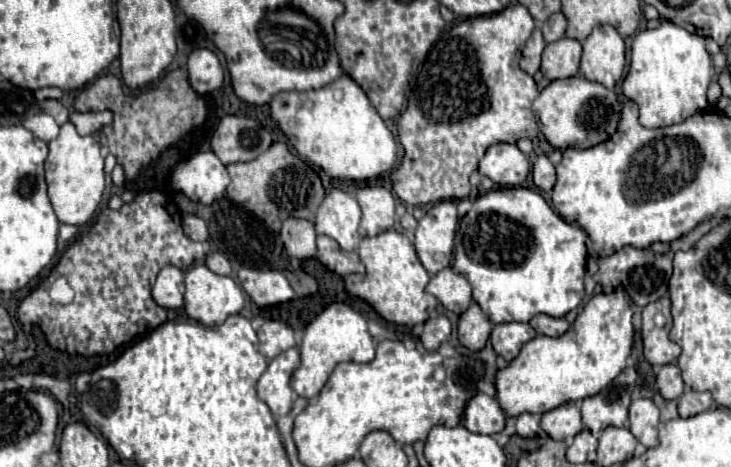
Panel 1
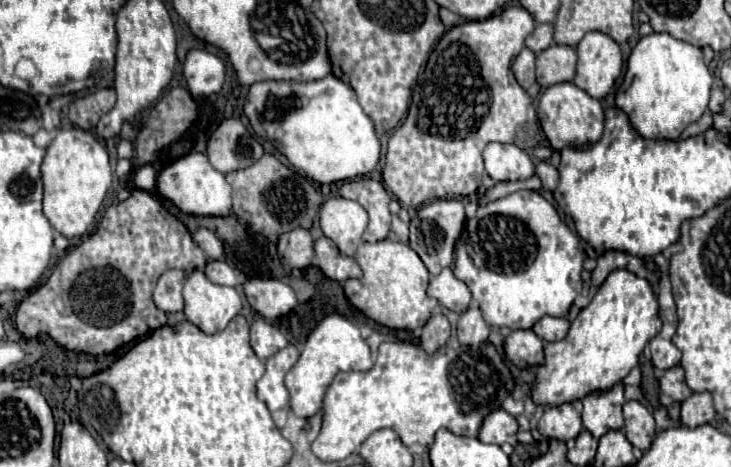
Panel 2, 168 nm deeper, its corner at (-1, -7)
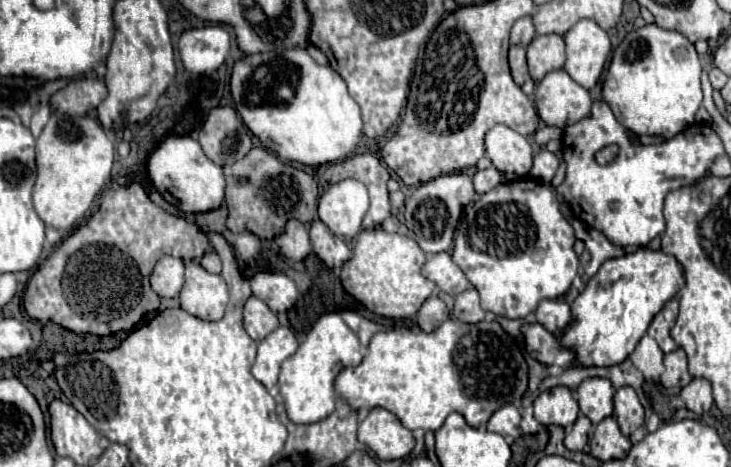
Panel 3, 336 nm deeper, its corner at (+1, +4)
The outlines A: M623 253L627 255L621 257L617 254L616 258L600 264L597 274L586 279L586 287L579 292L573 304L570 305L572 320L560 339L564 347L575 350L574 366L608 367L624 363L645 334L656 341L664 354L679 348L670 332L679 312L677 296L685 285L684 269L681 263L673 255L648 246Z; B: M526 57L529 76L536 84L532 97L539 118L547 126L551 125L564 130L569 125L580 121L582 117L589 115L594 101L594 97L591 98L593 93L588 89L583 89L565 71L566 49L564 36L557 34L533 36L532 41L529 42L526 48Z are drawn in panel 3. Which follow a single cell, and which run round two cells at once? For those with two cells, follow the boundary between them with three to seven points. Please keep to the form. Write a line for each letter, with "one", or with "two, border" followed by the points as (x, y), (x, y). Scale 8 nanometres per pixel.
A: two, border (676, 297), (673, 296), (654, 315), (646, 330), (647, 333)
B: two, border (563, 68), (551, 70), (536, 84)

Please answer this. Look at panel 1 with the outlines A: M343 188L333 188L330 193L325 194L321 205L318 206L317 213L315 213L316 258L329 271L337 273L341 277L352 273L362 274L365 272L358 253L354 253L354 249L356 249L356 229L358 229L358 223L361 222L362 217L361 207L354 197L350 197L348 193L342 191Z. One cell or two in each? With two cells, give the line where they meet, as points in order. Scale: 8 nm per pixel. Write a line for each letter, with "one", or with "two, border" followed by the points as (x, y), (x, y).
A: two, border (317, 234), (326, 234), (345, 250), (353, 251)

